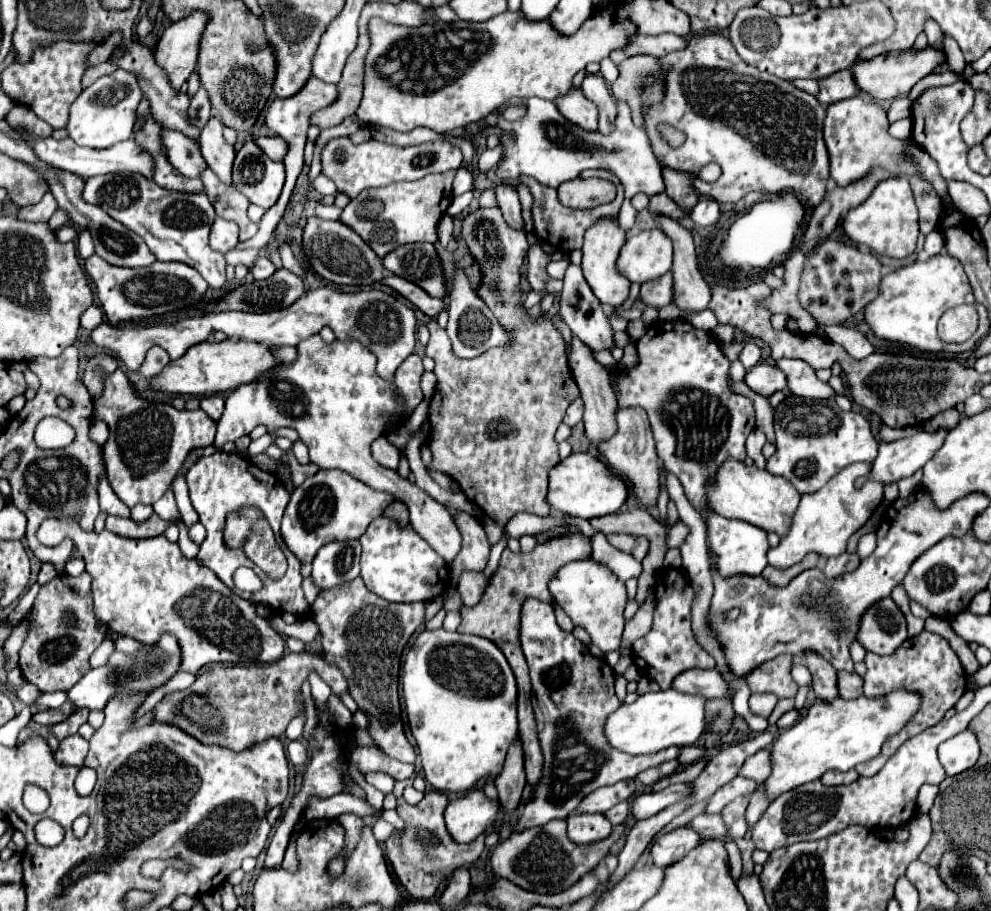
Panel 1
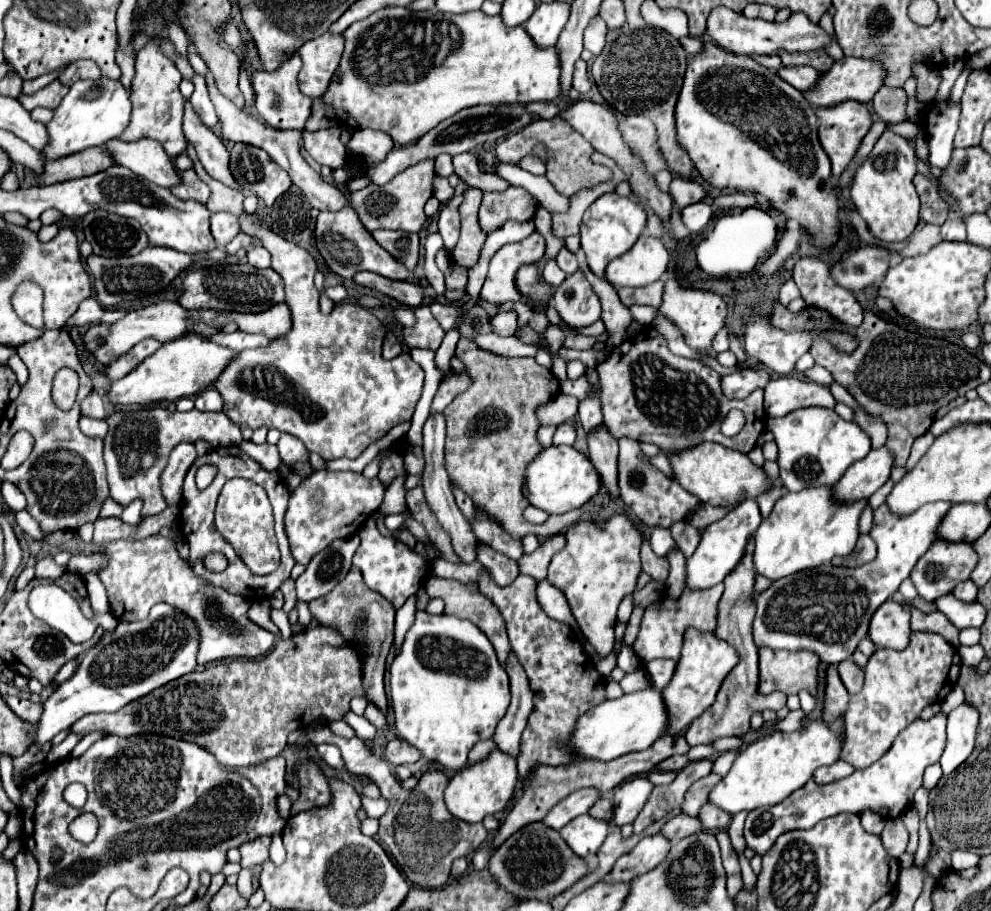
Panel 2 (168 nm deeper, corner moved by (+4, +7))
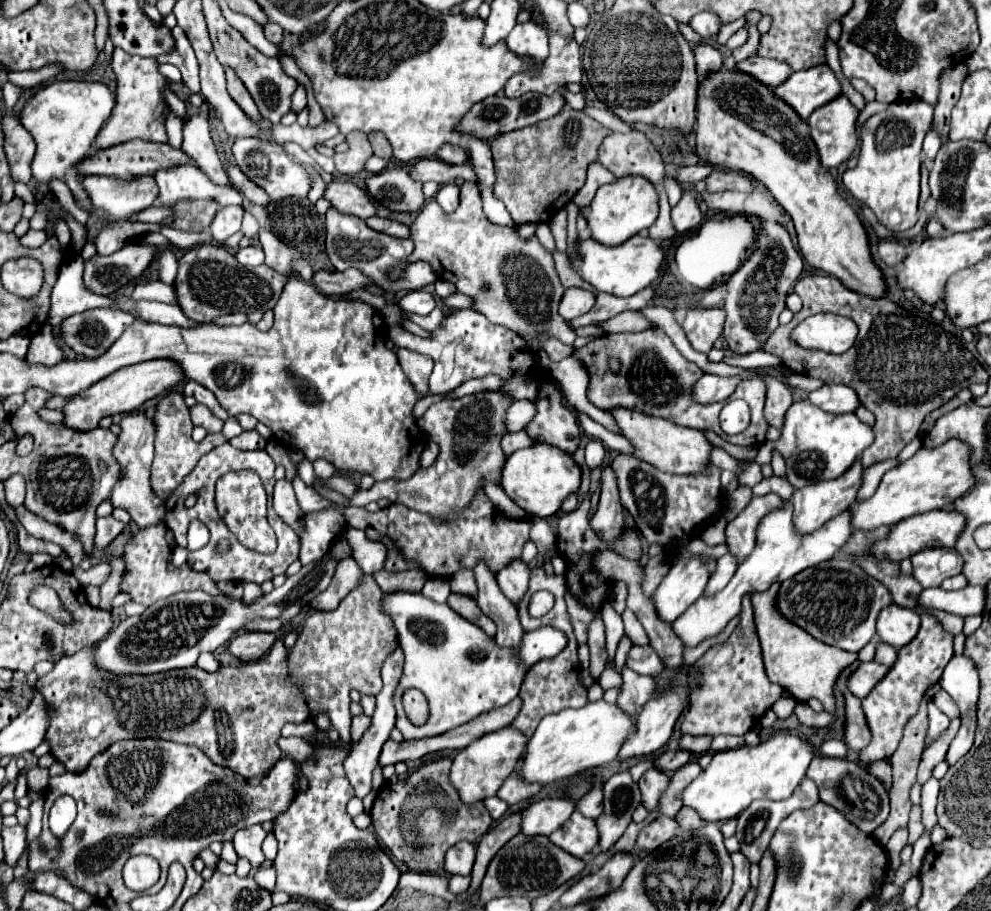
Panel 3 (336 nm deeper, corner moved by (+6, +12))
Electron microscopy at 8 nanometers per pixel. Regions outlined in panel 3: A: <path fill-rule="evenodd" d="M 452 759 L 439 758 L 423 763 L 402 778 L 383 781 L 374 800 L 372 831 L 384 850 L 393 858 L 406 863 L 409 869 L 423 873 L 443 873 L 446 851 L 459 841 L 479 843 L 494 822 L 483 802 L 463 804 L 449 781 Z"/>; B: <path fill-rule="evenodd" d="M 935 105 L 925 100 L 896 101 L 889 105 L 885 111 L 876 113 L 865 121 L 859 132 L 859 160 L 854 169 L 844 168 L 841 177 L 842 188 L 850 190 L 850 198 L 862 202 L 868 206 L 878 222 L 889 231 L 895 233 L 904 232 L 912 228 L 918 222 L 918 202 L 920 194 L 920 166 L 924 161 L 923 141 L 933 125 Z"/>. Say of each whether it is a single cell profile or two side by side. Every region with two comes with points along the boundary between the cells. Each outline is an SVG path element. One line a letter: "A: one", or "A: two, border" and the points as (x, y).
A: one
B: one

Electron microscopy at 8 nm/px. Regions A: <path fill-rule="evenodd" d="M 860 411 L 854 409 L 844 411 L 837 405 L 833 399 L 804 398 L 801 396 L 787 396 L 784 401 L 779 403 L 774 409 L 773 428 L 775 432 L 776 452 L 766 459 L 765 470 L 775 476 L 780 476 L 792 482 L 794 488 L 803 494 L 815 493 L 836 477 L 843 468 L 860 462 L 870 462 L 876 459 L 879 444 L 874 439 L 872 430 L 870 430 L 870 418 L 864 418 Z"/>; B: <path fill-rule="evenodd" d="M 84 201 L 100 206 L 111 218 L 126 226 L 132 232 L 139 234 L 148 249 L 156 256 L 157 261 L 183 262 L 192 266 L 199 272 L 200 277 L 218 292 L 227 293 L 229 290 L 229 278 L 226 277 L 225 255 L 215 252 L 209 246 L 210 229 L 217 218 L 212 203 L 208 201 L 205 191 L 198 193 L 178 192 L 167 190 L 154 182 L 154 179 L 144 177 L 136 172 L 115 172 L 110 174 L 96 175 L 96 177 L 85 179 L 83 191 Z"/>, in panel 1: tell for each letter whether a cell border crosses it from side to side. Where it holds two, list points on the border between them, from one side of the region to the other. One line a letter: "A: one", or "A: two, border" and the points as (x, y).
A: one
B: one

